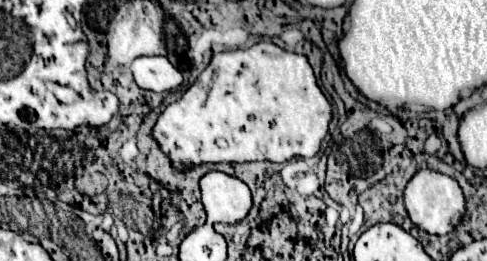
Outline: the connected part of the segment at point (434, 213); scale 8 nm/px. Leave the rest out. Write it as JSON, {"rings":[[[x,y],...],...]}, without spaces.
{"rings":[[[422,169],[408,181],[408,185],[404,189],[404,205],[406,205],[408,217],[412,219],[412,223],[430,235],[450,233],[460,223],[460,219],[466,211],[464,195],[462,195],[462,189],[458,187],[458,183],[452,177],[432,171],[432,169]]]}

